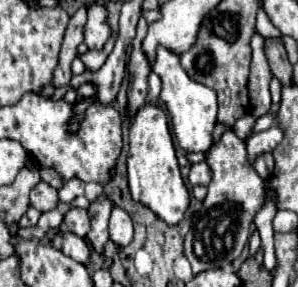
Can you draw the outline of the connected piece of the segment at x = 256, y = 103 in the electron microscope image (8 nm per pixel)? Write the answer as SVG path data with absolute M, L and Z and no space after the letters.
M259 32L251 38L251 48L253 48L253 62L251 62L251 74L249 74L249 100L251 100L251 114L259 118L271 110L269 82L273 74L265 60L263 36Z

